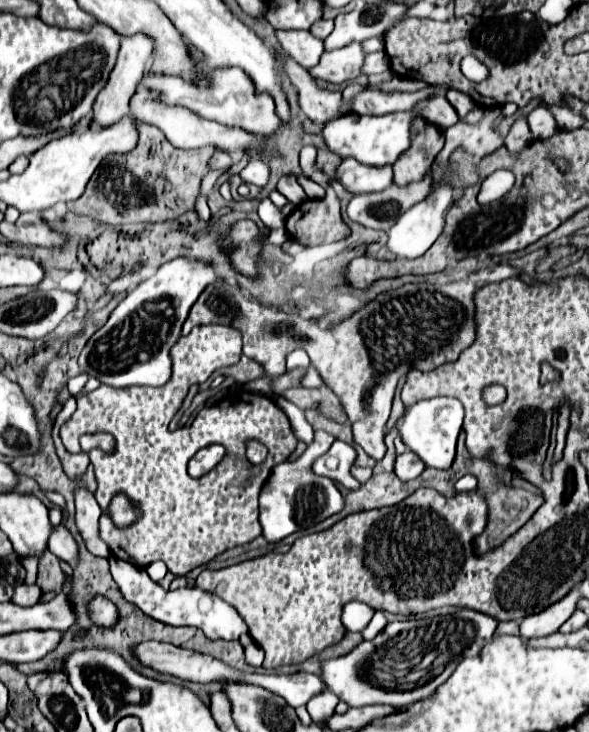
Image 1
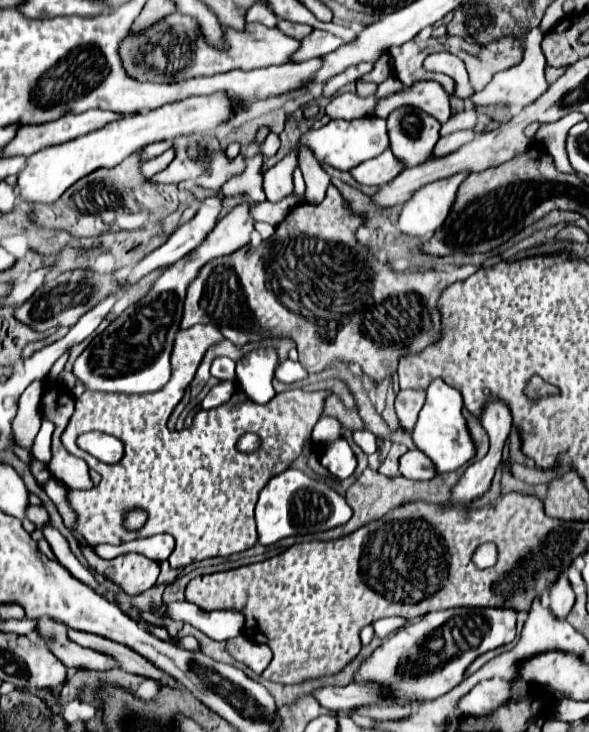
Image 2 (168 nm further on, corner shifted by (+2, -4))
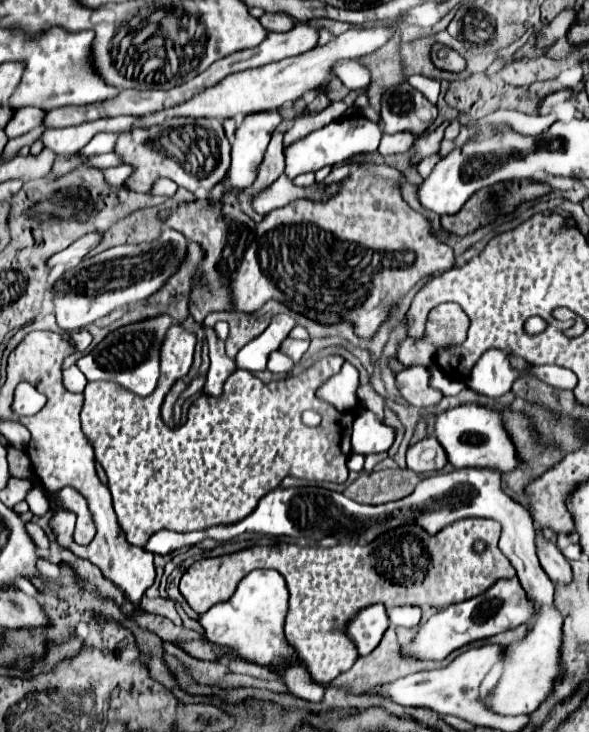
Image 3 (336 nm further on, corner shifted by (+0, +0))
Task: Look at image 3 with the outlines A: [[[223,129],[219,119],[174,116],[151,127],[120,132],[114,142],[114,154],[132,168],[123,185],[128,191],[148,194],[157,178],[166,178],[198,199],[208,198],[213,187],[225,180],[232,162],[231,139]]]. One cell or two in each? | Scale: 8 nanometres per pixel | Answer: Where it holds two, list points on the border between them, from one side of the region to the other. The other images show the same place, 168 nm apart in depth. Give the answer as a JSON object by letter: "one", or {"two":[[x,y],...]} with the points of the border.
{"A":"one"}

